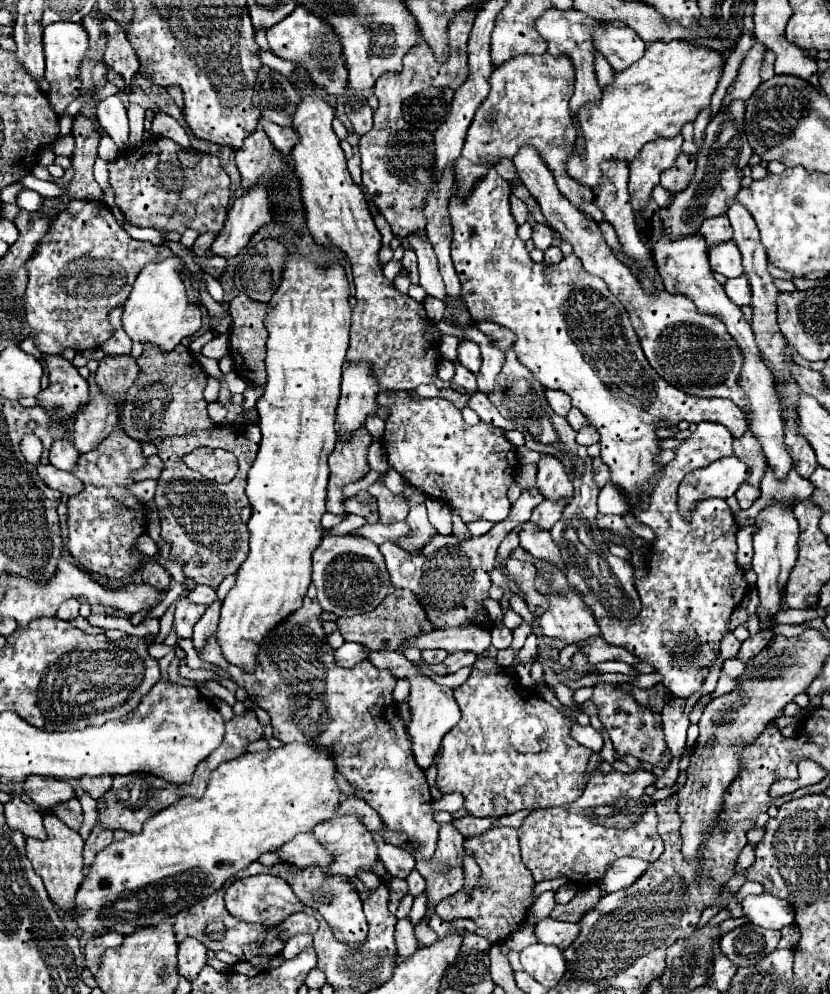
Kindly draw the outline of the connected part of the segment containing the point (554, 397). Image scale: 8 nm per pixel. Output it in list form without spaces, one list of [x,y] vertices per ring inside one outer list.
[[[547,390],[547,400],[549,400],[549,404],[553,406],[553,410],[555,410],[559,416],[567,416],[567,412],[571,410],[571,402],[569,402],[569,396],[567,396],[565,392]]]

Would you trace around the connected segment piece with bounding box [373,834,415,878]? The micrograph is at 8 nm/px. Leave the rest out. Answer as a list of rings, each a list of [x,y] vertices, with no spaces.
[[[377,834],[373,838],[375,838],[377,846],[379,846],[379,860],[385,864],[387,872],[391,876],[395,876],[395,878],[407,878],[411,874],[411,870],[415,868],[415,858],[407,850],[401,850],[397,846],[387,844]]]

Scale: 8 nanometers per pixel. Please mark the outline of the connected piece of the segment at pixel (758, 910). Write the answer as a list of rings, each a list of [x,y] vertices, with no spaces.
[[[771,894],[747,896],[743,902],[743,910],[753,924],[769,930],[781,930],[783,926],[793,924],[793,918],[795,918],[789,902],[775,898]]]

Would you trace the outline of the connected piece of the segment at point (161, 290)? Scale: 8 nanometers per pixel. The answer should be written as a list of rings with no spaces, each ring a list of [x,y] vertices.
[[[171,256],[159,264],[149,264],[141,270],[135,286],[123,306],[121,324],[133,342],[151,344],[159,350],[173,350],[183,338],[193,336],[201,328],[201,306],[187,302],[187,290],[181,274],[175,270],[179,266],[179,256]]]

